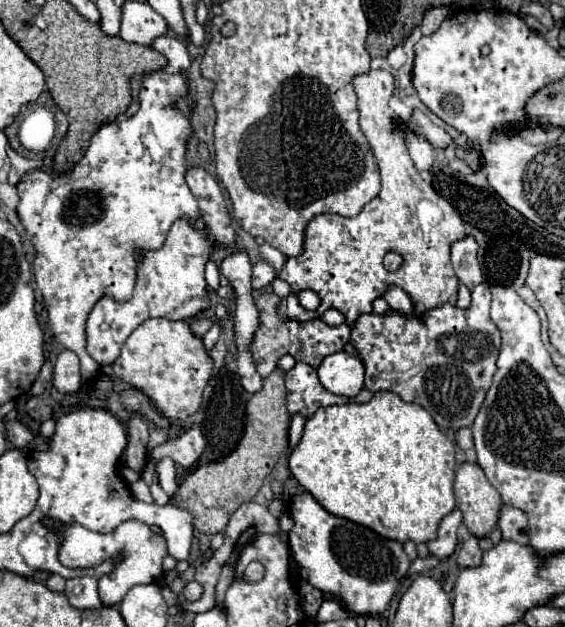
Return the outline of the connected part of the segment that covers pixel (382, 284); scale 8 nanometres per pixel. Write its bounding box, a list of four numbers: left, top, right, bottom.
[278,71,466,327]

